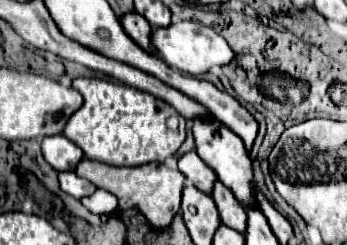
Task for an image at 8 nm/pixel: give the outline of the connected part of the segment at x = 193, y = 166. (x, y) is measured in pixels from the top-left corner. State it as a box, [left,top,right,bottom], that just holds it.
[178,151,216,193]

